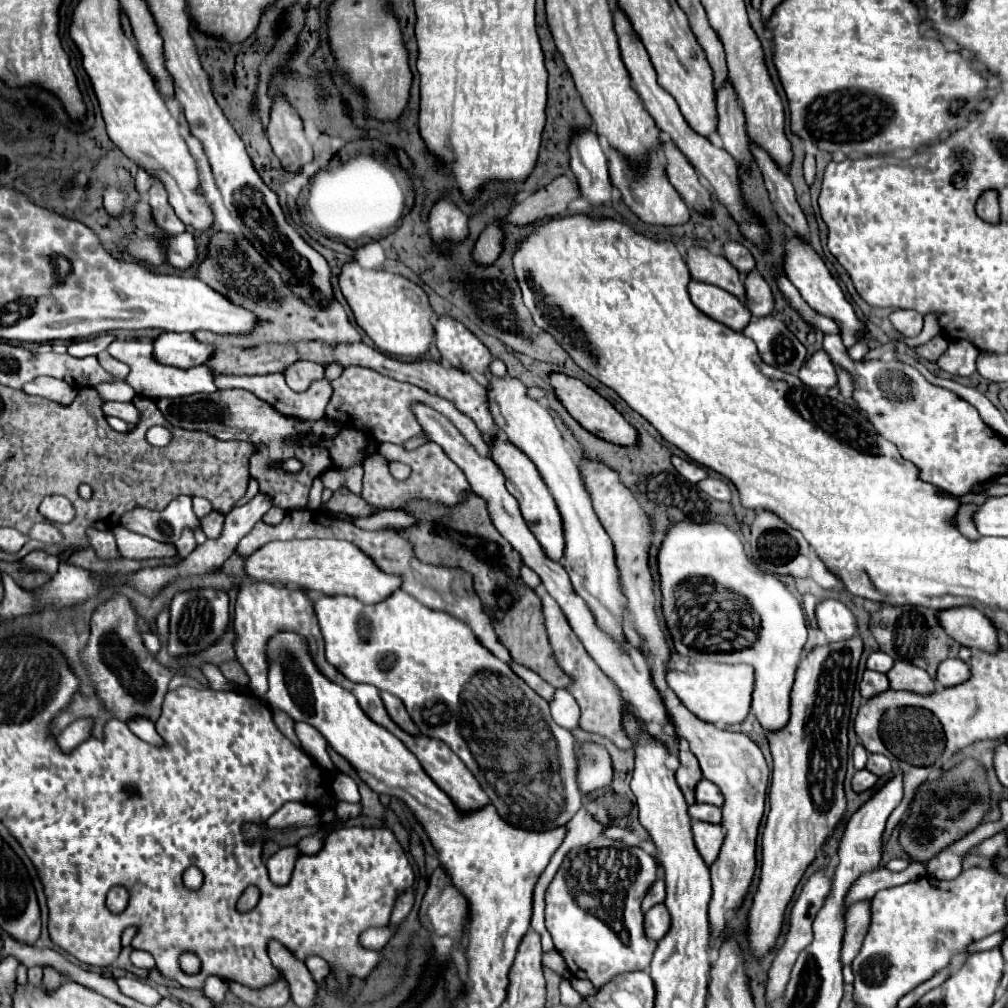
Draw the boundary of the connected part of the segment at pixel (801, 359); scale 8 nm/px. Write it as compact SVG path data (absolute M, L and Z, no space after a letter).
M763 316L751 320L743 334L753 338L761 360L773 368L779 368L789 374L797 374L805 364L805 346L795 338L795 334L777 318Z

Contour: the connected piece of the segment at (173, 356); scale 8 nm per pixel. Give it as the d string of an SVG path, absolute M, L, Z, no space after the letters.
M163 332L155 340L155 358L161 364L177 366L177 368L191 368L199 366L213 354L213 344L199 342L193 334L177 334L177 332Z

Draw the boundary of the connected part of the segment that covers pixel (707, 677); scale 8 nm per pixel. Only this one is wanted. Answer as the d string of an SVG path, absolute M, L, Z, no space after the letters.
M697 662L693 668L679 672L671 670L667 674L667 684L681 698L681 702L697 718L711 724L739 724L747 718L751 710L751 694L755 684L755 670L751 664L717 664L717 662Z

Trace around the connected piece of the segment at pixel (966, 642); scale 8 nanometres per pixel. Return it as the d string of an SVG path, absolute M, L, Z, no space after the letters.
M973 606L947 608L937 612L939 626L959 644L981 650L997 650L997 630L991 620Z

